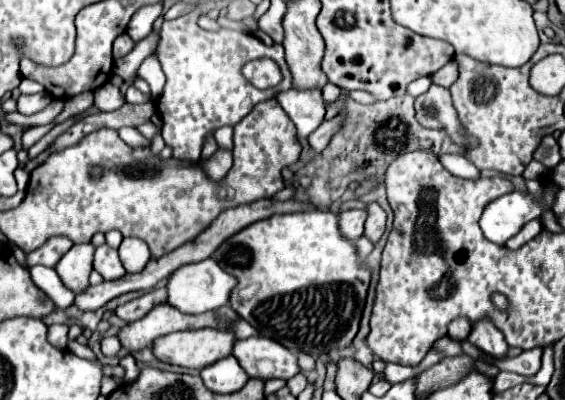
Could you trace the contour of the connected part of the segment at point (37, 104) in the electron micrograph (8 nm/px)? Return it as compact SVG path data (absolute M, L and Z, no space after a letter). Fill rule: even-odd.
M40 92L40 94L32 94L32 96L20 96L18 98L18 112L30 116L30 114L36 114L40 110L44 110L48 104L50 104L52 96L48 92Z

